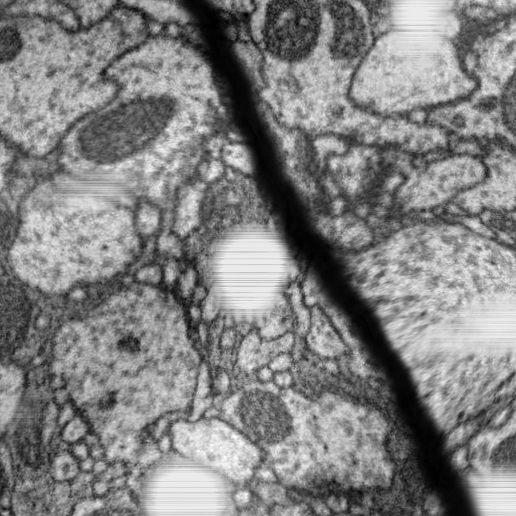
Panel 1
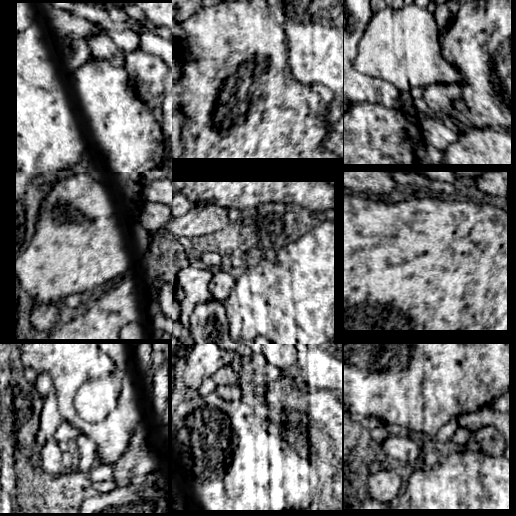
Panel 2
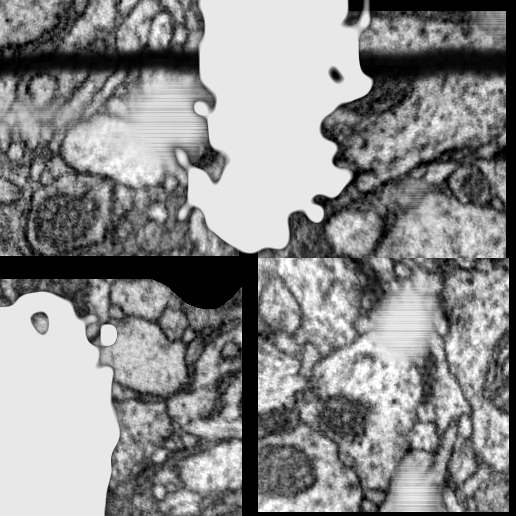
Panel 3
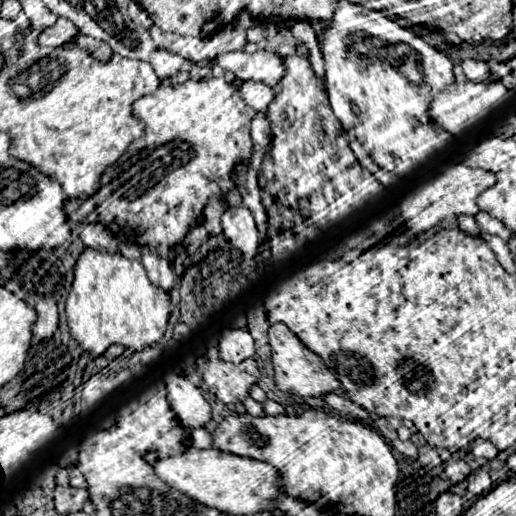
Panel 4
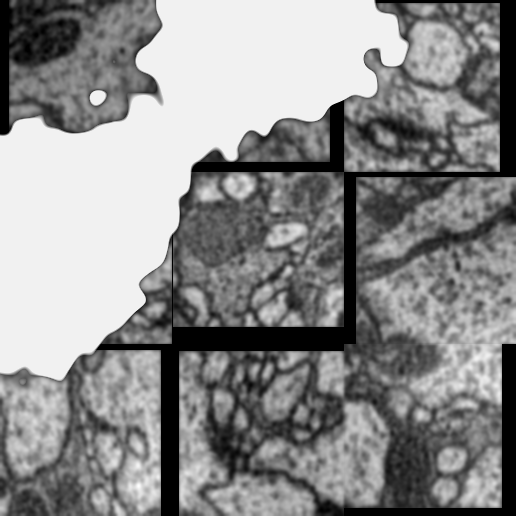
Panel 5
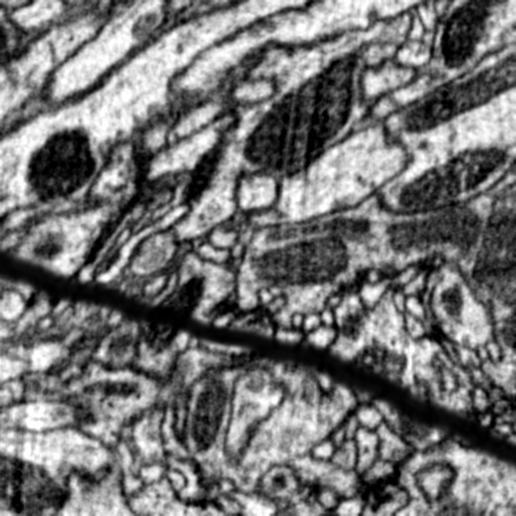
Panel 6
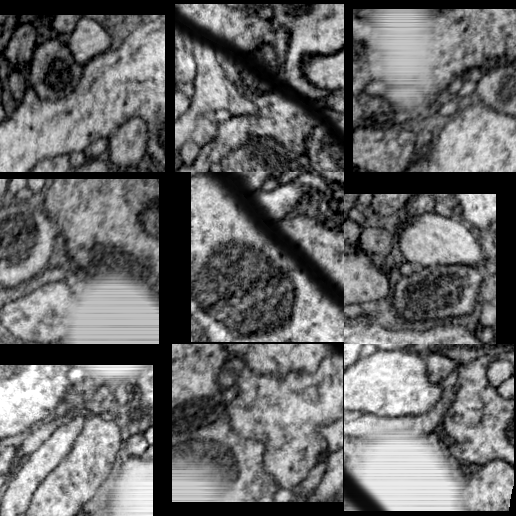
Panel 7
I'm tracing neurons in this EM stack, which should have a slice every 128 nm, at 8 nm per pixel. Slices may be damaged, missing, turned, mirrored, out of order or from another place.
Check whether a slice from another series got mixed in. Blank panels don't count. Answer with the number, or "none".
6

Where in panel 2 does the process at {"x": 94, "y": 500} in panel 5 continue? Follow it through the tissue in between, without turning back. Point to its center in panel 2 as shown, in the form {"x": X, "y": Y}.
{"x": 51, "y": 457}

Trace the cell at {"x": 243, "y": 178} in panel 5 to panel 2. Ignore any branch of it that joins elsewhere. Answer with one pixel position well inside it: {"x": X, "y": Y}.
{"x": 167, "y": 192}

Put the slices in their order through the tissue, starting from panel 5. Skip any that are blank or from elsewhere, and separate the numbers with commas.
5, 4, 1, 2, 3, 7

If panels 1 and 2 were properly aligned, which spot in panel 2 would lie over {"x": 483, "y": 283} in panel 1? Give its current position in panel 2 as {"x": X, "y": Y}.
{"x": 483, "y": 275}

